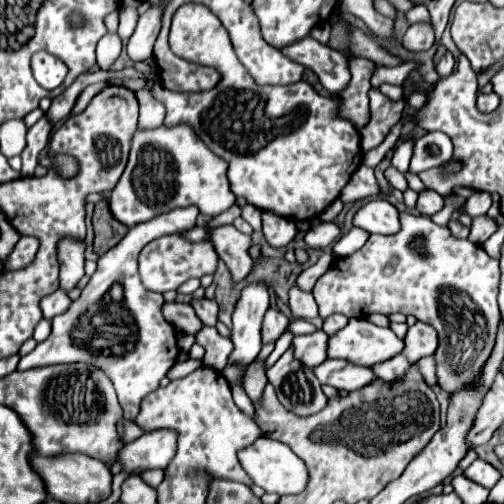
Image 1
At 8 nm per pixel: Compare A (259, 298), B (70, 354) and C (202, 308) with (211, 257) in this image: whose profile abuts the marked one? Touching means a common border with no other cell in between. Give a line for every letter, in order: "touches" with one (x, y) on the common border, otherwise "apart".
A: apart
B: touches (138, 265)
C: apart

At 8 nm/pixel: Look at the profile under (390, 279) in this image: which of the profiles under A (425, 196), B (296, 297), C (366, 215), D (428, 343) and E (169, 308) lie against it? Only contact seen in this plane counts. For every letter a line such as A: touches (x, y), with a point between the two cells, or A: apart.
A: touches (422, 214)
B: touches (316, 302)
C: touches (390, 233)
D: touches (435, 331)
E: apart

